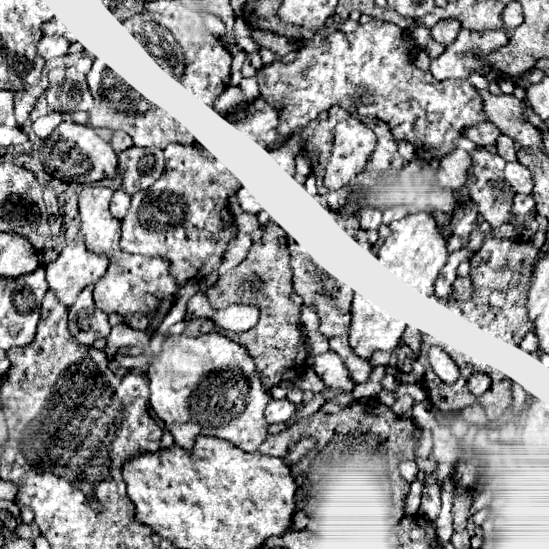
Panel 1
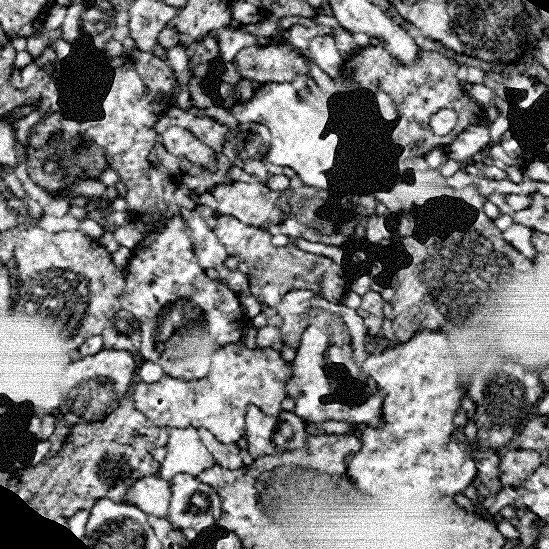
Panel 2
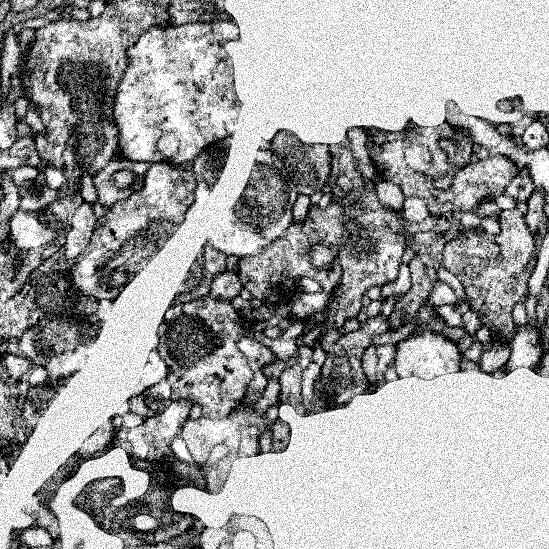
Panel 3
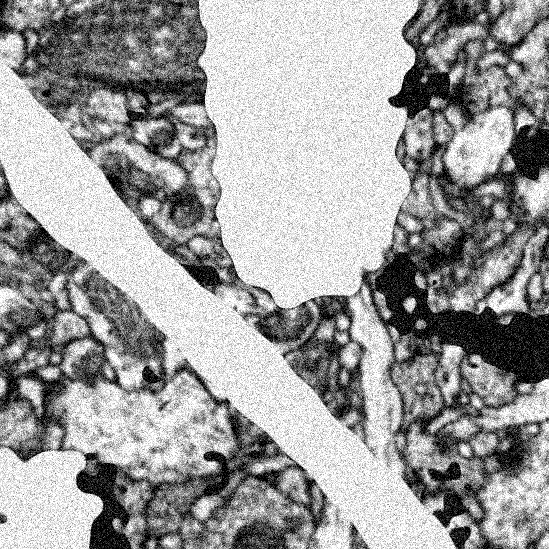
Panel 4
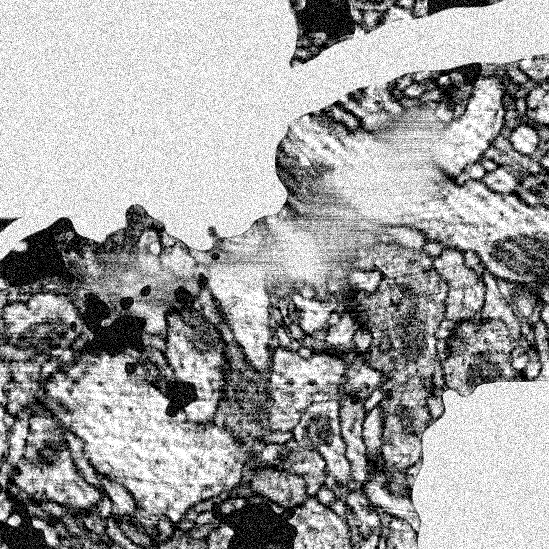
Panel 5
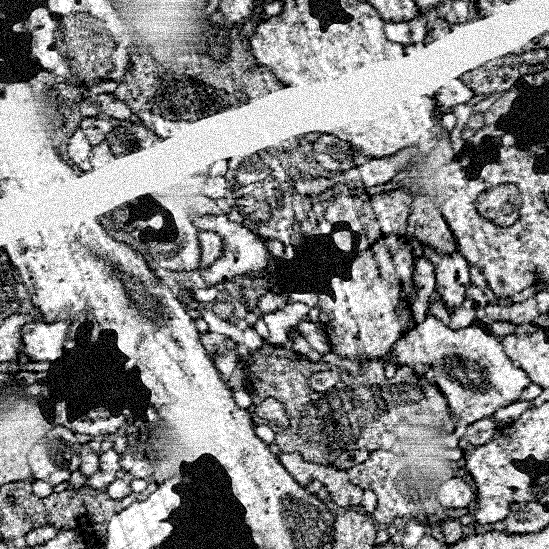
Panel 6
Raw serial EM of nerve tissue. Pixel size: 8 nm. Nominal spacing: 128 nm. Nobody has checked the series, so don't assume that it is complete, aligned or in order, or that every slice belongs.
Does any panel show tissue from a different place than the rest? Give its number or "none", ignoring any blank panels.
none

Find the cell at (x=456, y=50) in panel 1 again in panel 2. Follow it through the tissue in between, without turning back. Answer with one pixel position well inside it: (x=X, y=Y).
(x=168, y=38)

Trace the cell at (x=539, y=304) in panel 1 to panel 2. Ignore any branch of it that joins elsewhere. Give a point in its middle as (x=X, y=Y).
(x=354, y=11)

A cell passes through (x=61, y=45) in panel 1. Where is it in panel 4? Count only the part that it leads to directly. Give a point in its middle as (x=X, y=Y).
(x=8, y=51)

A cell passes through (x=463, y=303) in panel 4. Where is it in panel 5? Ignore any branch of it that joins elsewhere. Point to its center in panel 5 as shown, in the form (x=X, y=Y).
(x=466, y=296)

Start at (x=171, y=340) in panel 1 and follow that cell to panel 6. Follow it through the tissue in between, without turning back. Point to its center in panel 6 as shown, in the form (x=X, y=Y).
(x=242, y=251)

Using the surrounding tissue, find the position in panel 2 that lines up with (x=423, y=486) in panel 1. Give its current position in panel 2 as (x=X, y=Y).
(x=508, y=215)

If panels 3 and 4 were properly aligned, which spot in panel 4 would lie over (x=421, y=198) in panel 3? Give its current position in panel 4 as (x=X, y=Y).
(x=424, y=353)

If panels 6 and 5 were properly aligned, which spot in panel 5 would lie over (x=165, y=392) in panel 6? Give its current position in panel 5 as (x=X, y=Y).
(x=351, y=151)

